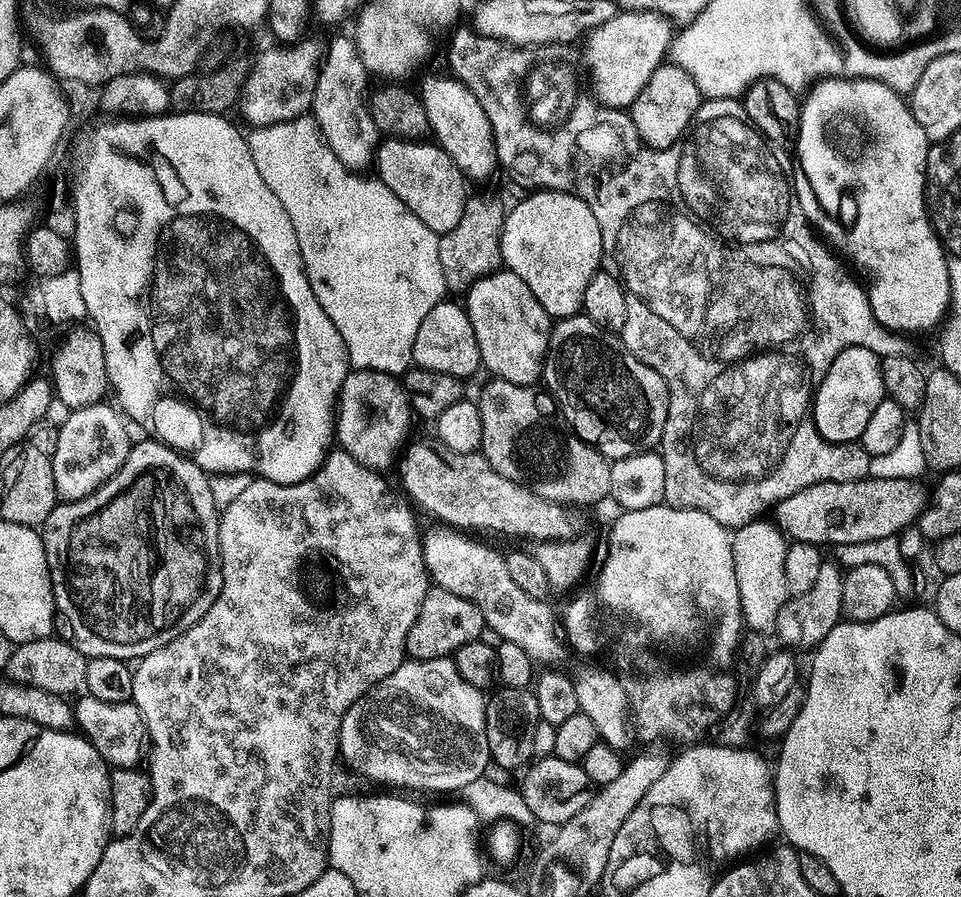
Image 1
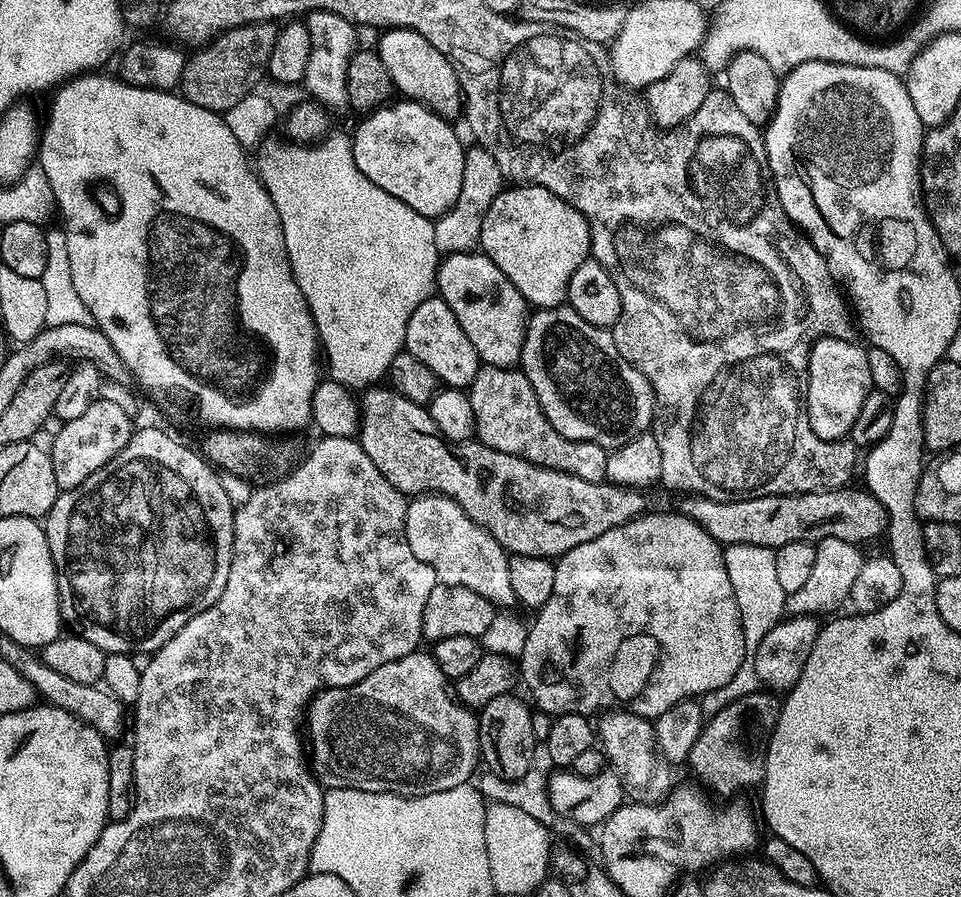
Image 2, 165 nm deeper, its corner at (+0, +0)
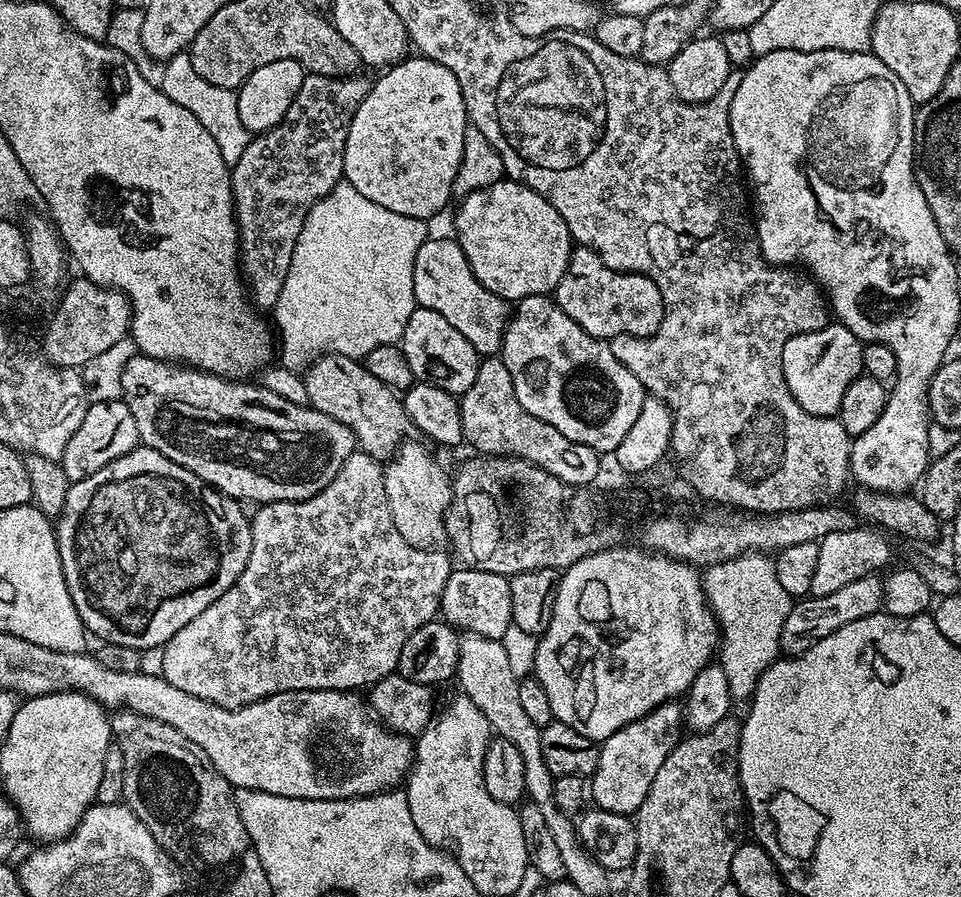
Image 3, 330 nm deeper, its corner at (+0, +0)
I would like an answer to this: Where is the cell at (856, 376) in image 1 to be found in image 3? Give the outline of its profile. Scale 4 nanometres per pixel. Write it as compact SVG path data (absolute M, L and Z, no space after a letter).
M830 322L822 330L799 332L791 336L782 350L782 374L790 394L810 414L832 418L842 406L846 386L862 375L862 350L864 344L845 324Z

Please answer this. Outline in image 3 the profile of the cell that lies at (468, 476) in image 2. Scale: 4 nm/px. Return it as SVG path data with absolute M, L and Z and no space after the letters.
M328 352L324 356L317 356L302 377L308 404L322 414L330 414L330 418L342 422L342 426L350 426L359 451L384 462L405 443L407 436L404 435L410 432L410 425L403 399L391 388L378 382L378 378L367 372L359 359Z

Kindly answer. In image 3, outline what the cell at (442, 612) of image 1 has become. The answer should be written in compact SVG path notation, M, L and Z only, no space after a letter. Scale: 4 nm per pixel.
M453 567L442 590L439 615L461 633L473 632L482 634L482 638L501 641L507 628L512 625L509 577L490 574L486 570Z

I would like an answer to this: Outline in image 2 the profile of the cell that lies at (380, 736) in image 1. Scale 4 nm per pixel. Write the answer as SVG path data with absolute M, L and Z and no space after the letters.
M417 650L410 655L395 659L394 662L378 667L366 678L349 688L325 688L312 697L306 708L306 724L308 720L308 736L306 732L306 748L310 753L310 771L321 788L353 788L367 792L392 792L395 796L422 796L450 789L461 789L472 776L476 763L481 763L480 754L480 722L477 713L454 699L450 691L448 677L438 670L438 662L434 662L431 651Z

